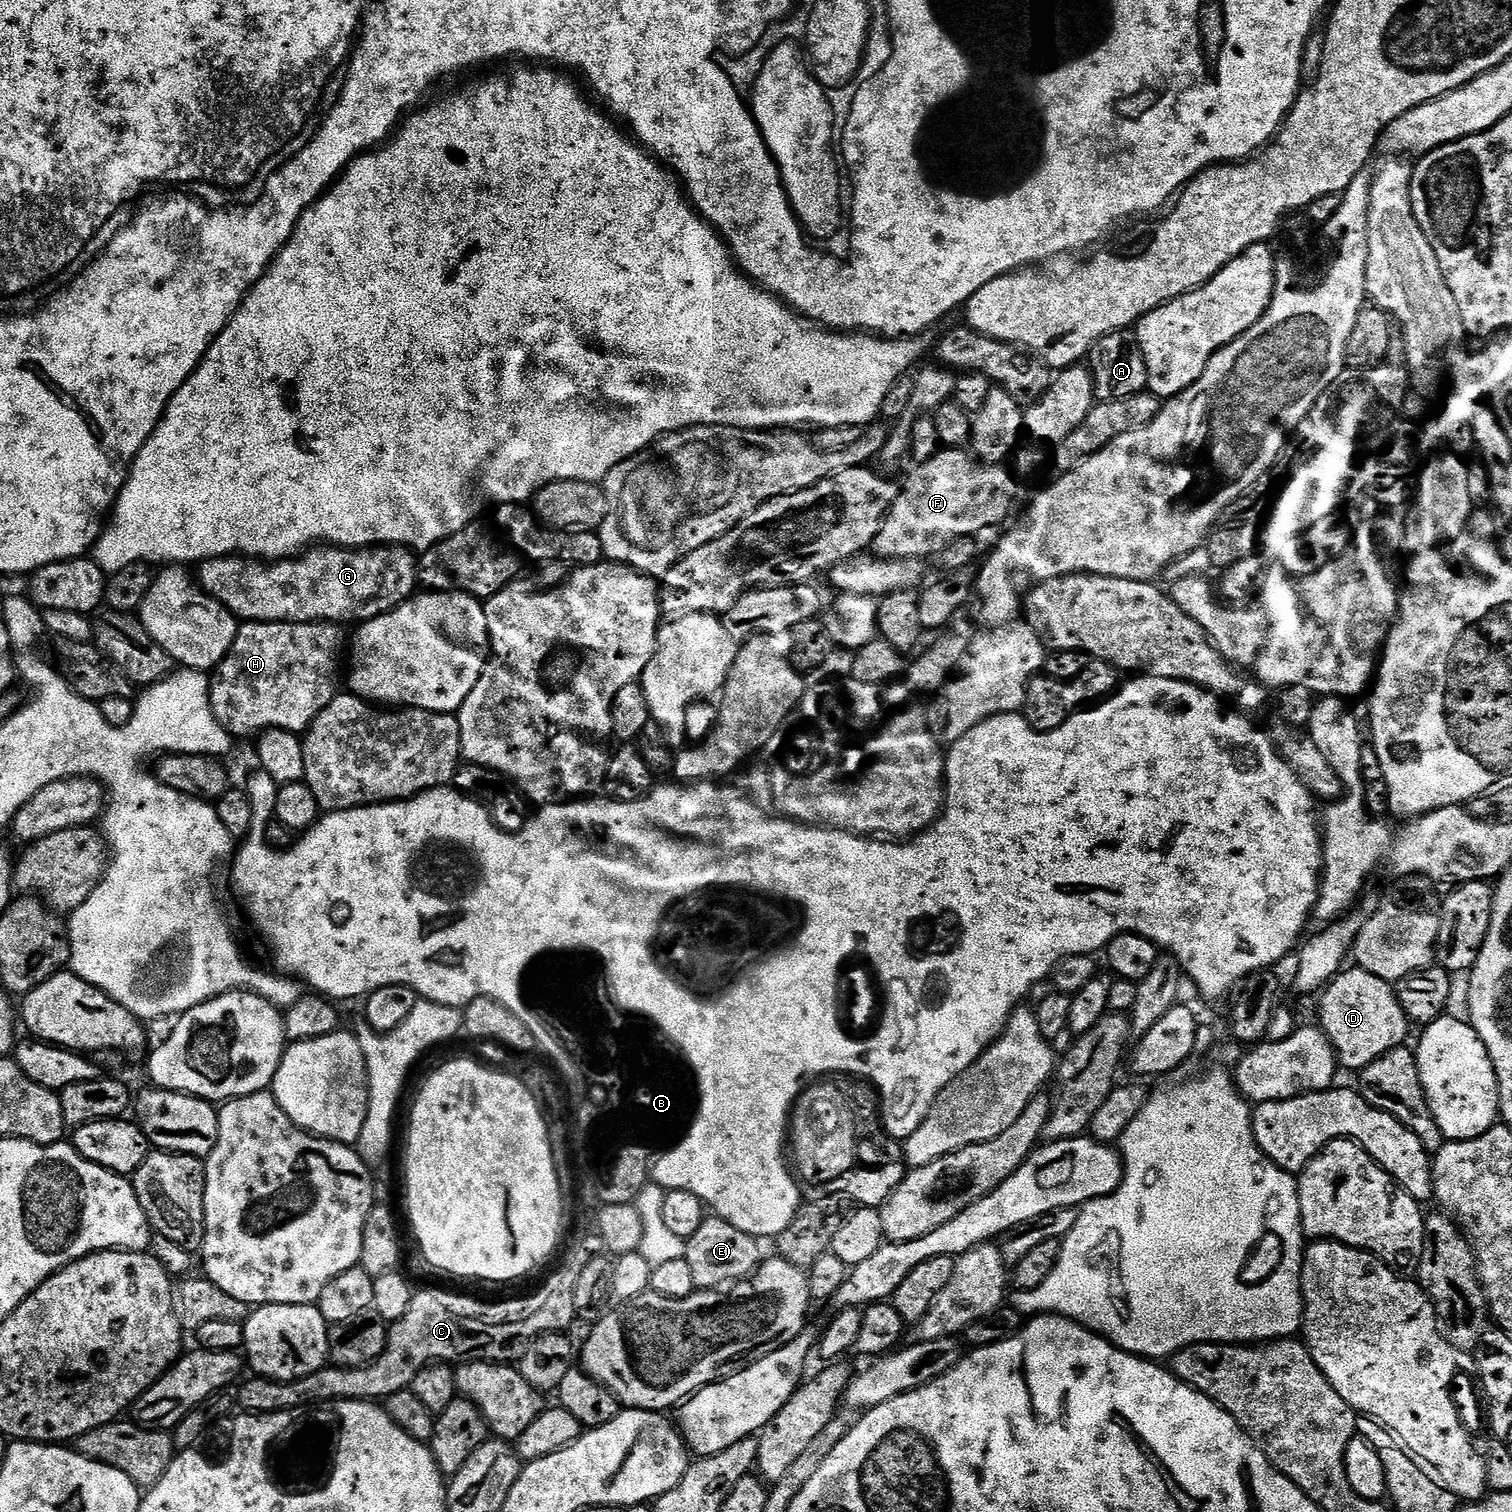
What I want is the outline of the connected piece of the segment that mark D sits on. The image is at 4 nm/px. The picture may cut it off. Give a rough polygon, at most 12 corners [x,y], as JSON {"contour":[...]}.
{"contour":[[1352,966],[1323,989],[1319,1027],[1353,1070],[1401,1047],[1389,981]]}

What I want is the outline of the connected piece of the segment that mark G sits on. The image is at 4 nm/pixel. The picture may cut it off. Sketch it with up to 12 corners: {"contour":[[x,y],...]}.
{"contour":[[399,546],[223,556],[198,583],[233,616],[355,625],[412,599]]}

